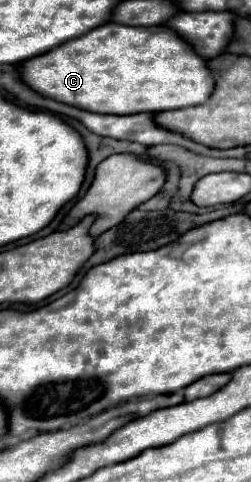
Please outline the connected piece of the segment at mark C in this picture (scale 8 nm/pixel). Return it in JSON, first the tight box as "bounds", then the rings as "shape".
{"bounds":[17,23,213,115],"shape":[[[105,23],[37,59],[27,59],[17,67],[19,77],[41,97],[83,109],[109,115],[133,115],[133,113],[159,113],[203,103],[213,93],[213,75],[205,67],[205,59],[197,59],[173,31],[167,27],[125,27],[117,23]]]}

